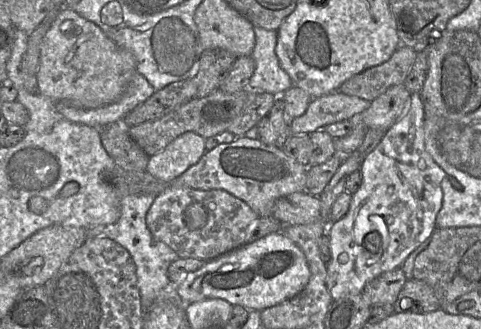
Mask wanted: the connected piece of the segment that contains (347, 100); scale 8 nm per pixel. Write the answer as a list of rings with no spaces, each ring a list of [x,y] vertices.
[[[333,92],[311,99],[306,112],[289,121],[289,129],[292,135],[310,135],[327,125],[357,119],[370,105],[360,97]]]

